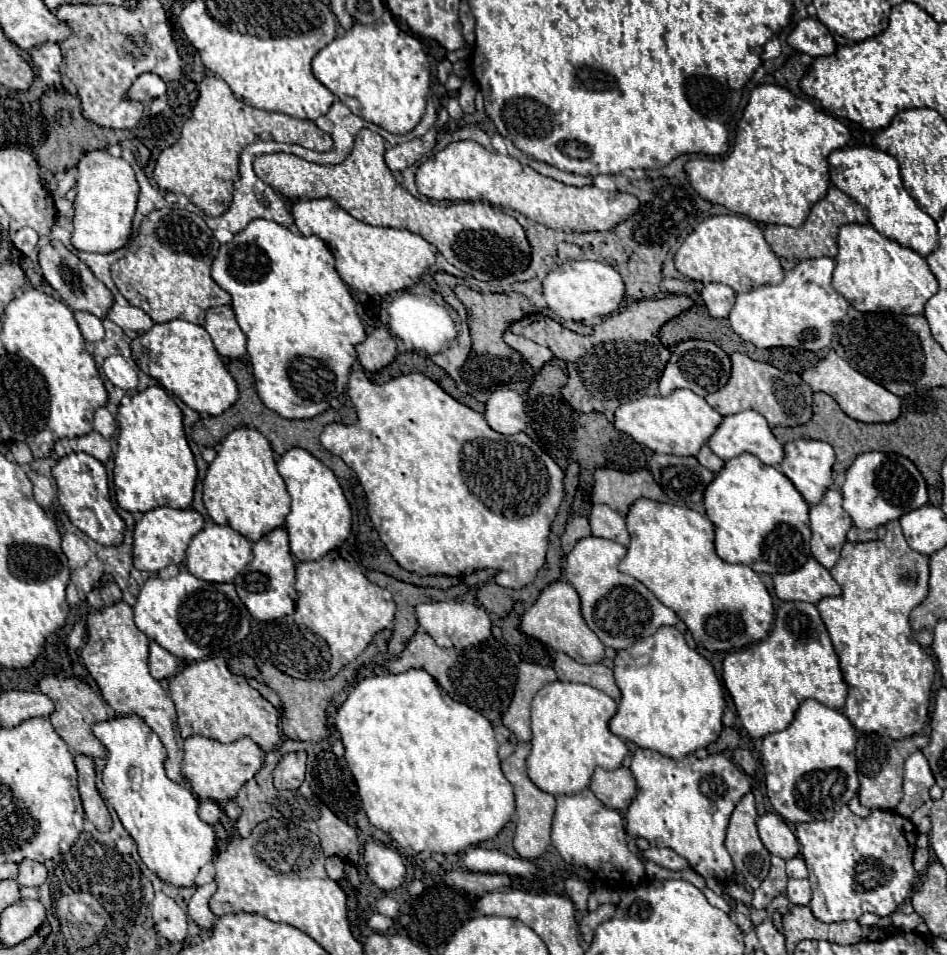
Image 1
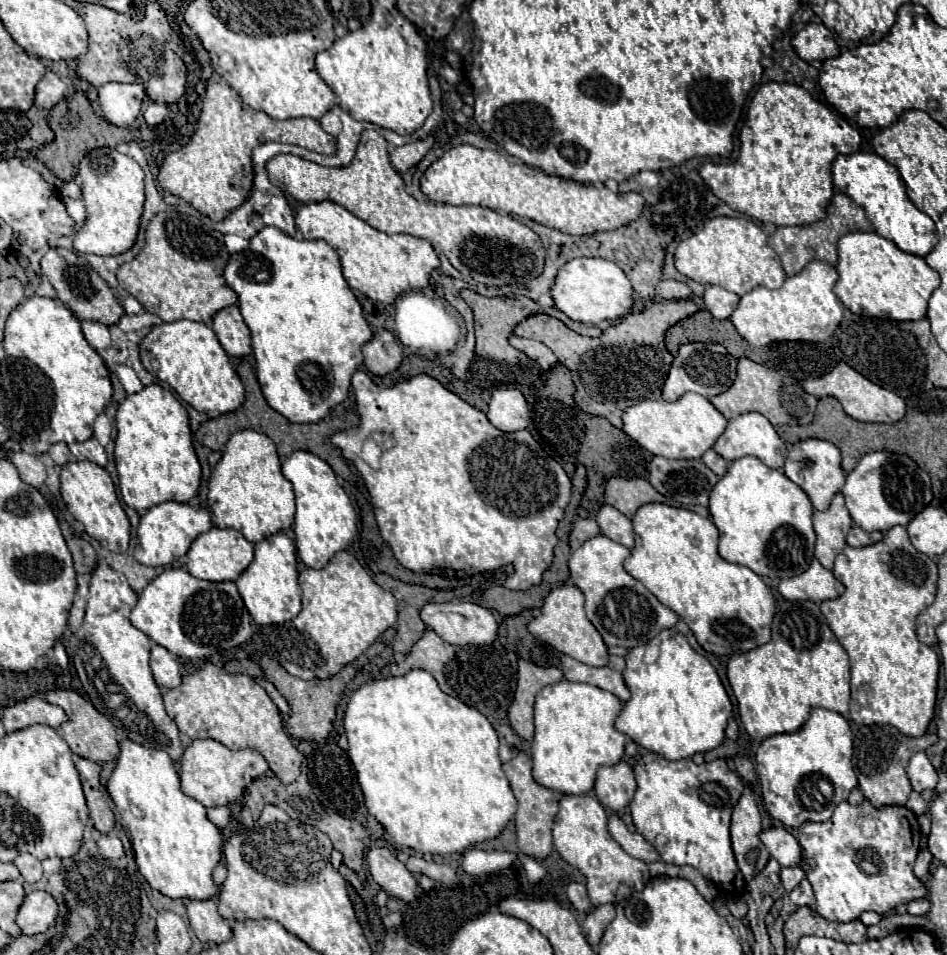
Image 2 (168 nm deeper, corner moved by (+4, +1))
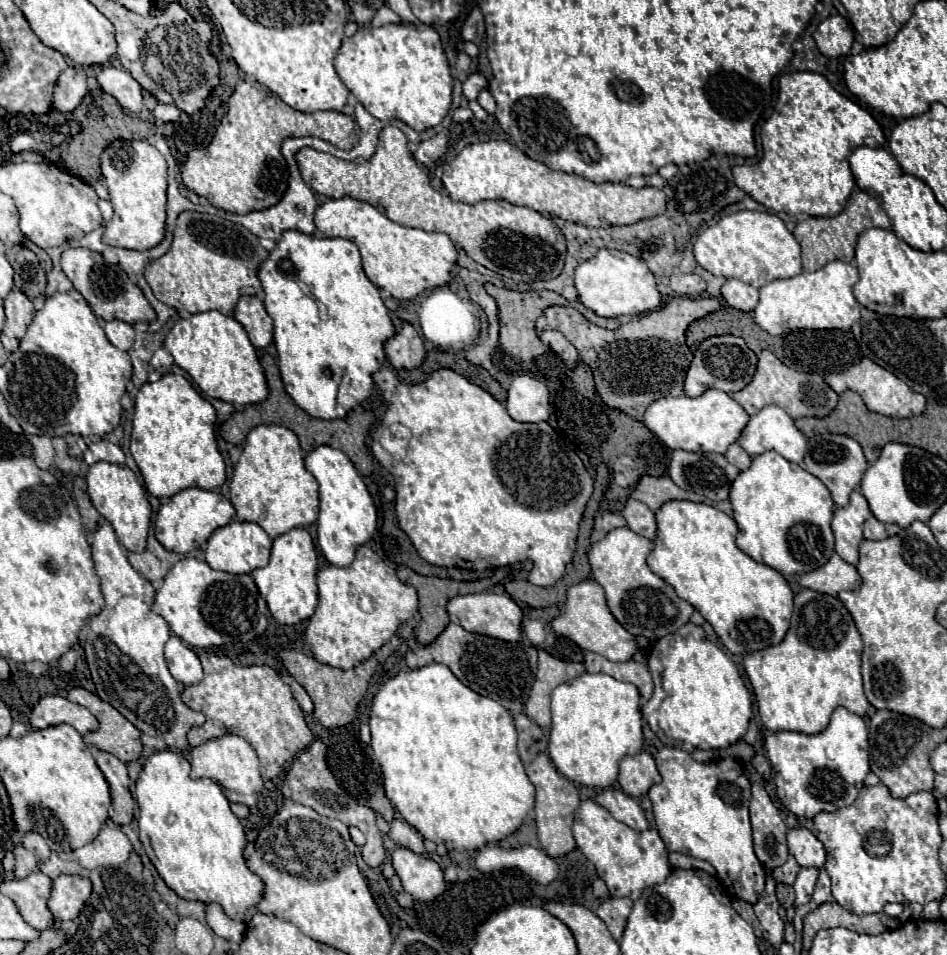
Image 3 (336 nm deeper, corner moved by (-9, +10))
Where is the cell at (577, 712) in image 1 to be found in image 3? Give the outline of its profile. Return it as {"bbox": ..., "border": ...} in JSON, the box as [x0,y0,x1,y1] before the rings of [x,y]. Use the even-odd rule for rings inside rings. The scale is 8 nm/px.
{"bbox":[548,674,642,788],"border":[[[582,674],[570,682],[564,682],[552,692],[552,730],[548,752],[560,774],[578,786],[608,788],[616,782],[618,762],[624,756],[638,754],[642,748],[642,714],[640,694],[634,684],[620,682],[608,674]]]}

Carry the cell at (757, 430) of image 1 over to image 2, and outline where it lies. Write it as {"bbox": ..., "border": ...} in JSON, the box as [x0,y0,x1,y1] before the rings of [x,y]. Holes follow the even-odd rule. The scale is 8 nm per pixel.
{"bbox":[715,413,787,469],"border":[[[745,413],[745,415],[731,419],[725,433],[717,439],[715,451],[727,461],[735,461],[745,455],[753,455],[753,457],[761,459],[771,469],[781,469],[785,463],[785,457],[787,457],[785,443],[781,441],[777,431],[773,429],[773,425],[767,421],[767,417],[763,417],[761,413]]]}

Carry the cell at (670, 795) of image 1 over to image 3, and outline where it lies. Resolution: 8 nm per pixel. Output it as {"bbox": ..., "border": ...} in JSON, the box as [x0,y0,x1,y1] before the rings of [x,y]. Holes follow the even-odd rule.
{"bbox":[648,746,766,904],"border":[[[664,746],[660,752],[656,752],[654,758],[656,758],[656,766],[662,776],[662,782],[654,784],[648,796],[652,800],[656,830],[662,842],[666,844],[666,848],[670,852],[682,852],[682,854],[710,862],[718,870],[718,878],[722,880],[724,888],[730,894],[754,904],[760,892],[764,890],[766,872],[754,854],[752,828],[750,818],[748,818],[750,780],[746,778],[740,764],[730,756],[718,762],[708,762],[708,764],[696,762],[690,756],[690,752],[684,752],[672,746]]]}

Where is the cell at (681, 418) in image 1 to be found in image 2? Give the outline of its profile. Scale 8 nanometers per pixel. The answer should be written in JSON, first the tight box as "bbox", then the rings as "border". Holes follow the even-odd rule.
{"bbox":[623,393,727,459],"border":[[[685,393],[679,401],[639,401],[623,413],[623,431],[643,449],[667,459],[701,459],[711,449],[717,437],[725,431],[727,419],[713,403],[697,393]]]}

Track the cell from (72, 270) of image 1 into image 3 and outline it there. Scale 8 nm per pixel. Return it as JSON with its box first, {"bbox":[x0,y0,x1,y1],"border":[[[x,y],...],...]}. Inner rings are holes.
{"bbox":[60,248,156,324],"border":[[[68,248],[62,252],[60,258],[64,274],[70,278],[74,288],[84,296],[92,312],[102,320],[122,320],[134,324],[138,320],[150,322],[156,318],[150,302],[144,298],[140,288],[128,278],[128,274],[118,264],[108,264],[102,254],[86,250],[86,248]]]}

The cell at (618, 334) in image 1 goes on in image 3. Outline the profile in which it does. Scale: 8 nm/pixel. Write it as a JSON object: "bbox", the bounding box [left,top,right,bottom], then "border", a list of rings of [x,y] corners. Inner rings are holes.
{"bbox":[536,298,720,420],"border":[[[672,298],[662,308],[640,314],[636,320],[622,324],[618,330],[606,330],[590,324],[572,306],[550,306],[536,320],[538,330],[562,332],[580,352],[580,360],[594,372],[596,392],[610,408],[618,408],[634,420],[642,420],[644,410],[658,398],[682,396],[686,368],[692,362],[690,348],[686,346],[686,328],[720,308],[716,298]]]}

